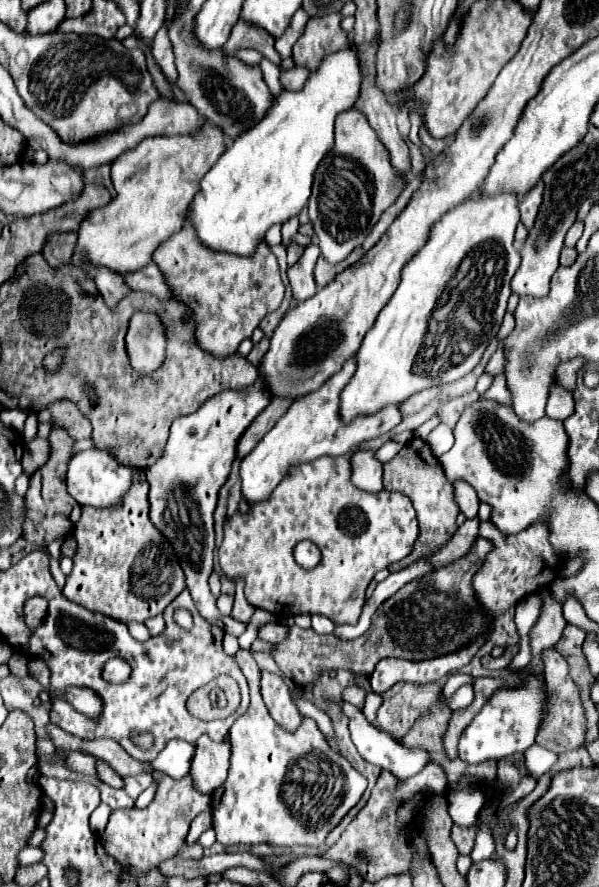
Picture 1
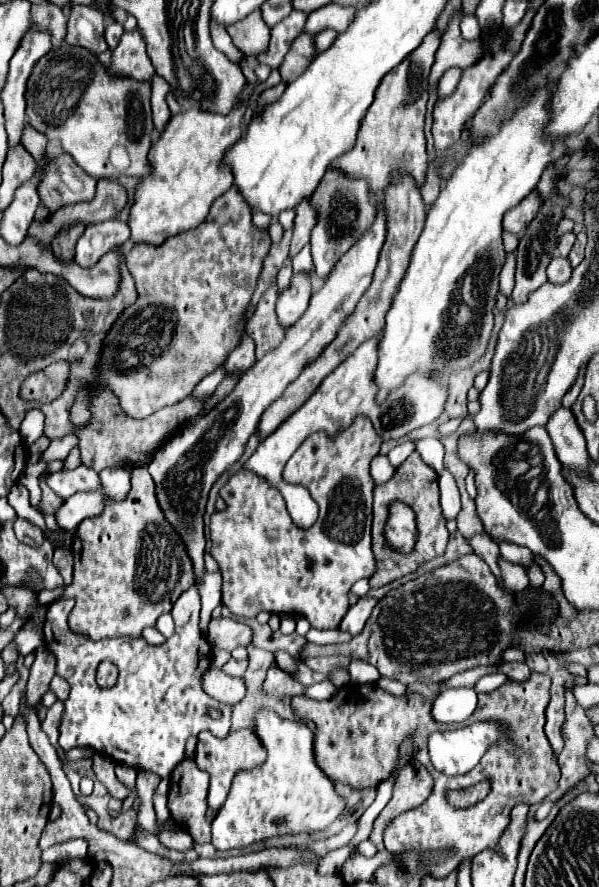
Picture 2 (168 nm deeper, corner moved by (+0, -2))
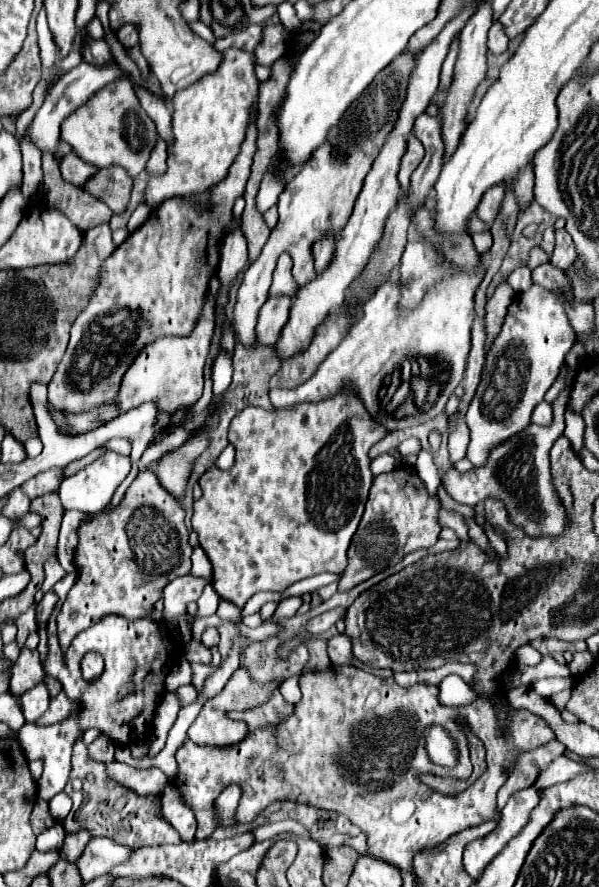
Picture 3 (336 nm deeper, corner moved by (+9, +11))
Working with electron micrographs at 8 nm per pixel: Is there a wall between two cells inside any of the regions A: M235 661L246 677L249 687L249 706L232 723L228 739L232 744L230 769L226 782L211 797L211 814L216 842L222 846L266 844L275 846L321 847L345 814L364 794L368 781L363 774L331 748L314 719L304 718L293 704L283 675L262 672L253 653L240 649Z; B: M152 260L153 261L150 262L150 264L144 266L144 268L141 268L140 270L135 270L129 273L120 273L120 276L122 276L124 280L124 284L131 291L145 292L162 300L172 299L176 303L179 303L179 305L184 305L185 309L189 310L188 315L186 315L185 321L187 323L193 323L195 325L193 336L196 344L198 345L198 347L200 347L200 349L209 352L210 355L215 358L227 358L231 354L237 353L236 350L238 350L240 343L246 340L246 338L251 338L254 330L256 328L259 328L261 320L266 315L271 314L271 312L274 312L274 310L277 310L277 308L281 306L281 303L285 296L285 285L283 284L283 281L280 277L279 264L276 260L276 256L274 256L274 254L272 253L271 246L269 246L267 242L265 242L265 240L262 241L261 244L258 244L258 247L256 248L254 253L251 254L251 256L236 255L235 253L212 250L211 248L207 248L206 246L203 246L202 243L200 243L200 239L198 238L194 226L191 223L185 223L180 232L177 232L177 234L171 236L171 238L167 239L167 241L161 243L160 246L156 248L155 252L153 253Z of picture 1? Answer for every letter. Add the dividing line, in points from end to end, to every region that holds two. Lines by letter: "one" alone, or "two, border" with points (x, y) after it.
A: two, border (262, 672), (260, 674), (260, 692), (269, 715), (288, 731), (294, 730), (303, 717)
B: two, border (153, 261), (163, 275), (171, 298)

